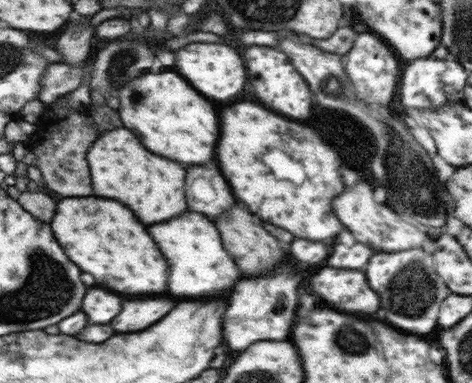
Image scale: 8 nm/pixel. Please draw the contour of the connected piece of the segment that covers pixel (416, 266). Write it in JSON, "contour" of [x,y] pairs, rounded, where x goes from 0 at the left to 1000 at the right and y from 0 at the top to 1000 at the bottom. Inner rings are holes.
{"contour":[[[869,648],[822,663],[788,663],[775,684],[775,731],[792,762],[801,762],[809,804],[801,809],[801,836],[822,841],[831,856],[856,862],[864,872],[907,872],[924,851],[924,820],[956,765],[945,742],[919,715],[919,689],[911,663],[890,648]]]}

